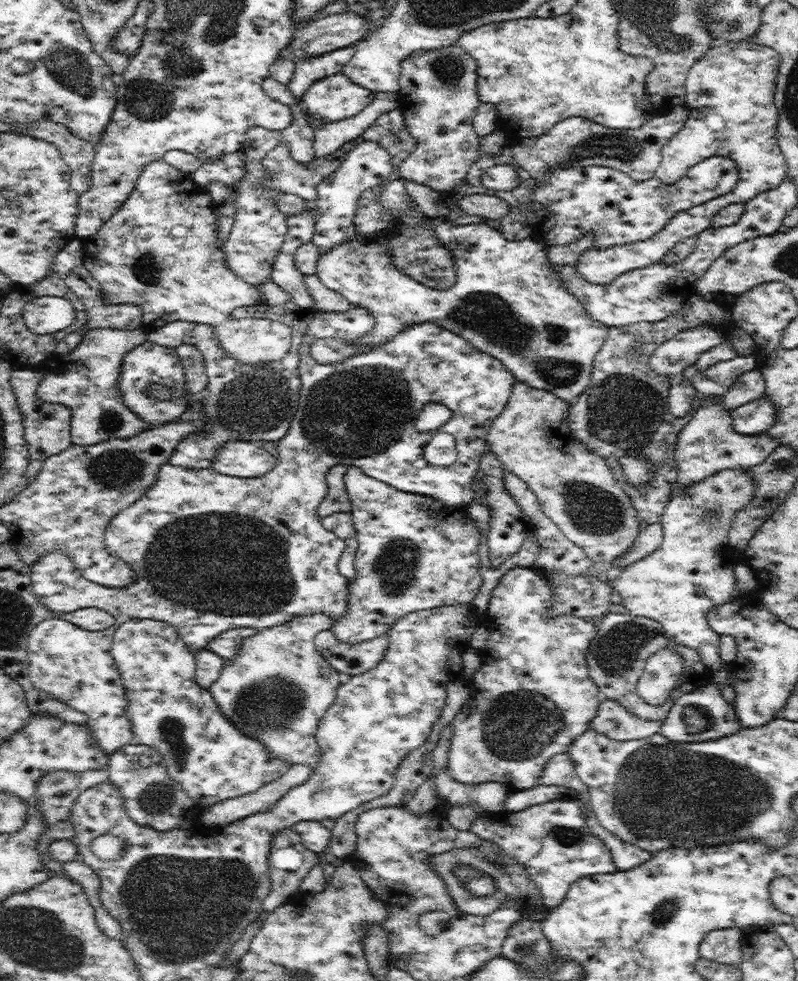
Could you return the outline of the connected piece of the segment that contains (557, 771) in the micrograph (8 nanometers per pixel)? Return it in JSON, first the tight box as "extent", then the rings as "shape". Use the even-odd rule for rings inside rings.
{"extent":[537,752,653,872],"shape":[[[561,752],[561,754],[555,754],[555,756],[551,756],[547,762],[545,762],[545,768],[543,768],[543,772],[541,772],[541,776],[537,778],[537,786],[539,784],[543,784],[543,786],[565,786],[565,788],[571,788],[571,790],[575,790],[577,792],[577,800],[581,800],[583,802],[583,806],[587,808],[585,810],[585,824],[589,826],[589,830],[591,830],[591,834],[595,834],[597,838],[601,838],[603,842],[605,842],[605,848],[609,850],[609,854],[613,856],[613,864],[615,864],[615,868],[617,868],[617,872],[623,872],[623,870],[629,870],[629,868],[637,868],[641,862],[647,862],[649,858],[653,858],[653,854],[649,854],[649,852],[645,852],[645,850],[641,850],[641,848],[637,848],[637,846],[633,846],[633,844],[629,844],[629,842],[621,842],[617,836],[613,836],[613,834],[609,834],[609,830],[605,830],[601,824],[599,824],[599,820],[595,818],[595,814],[593,814],[593,810],[591,810],[591,804],[589,804],[589,796],[587,796],[587,786],[579,780],[579,776],[575,774],[575,768],[573,768],[573,762],[571,762],[571,758],[569,758],[569,754],[567,752]]]}

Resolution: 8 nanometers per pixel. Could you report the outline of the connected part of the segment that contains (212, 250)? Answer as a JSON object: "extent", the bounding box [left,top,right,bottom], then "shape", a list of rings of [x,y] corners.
{"extent":[81,160,291,364],"shape":[[[157,160],[155,164],[151,164],[151,168],[145,168],[143,176],[139,178],[139,184],[137,184],[137,190],[131,194],[131,198],[125,202],[125,206],[107,222],[103,224],[103,228],[91,236],[91,238],[81,238],[81,242],[85,244],[87,248],[87,262],[85,266],[91,270],[91,274],[103,284],[103,290],[105,290],[105,298],[111,302],[111,304],[137,304],[143,308],[145,312],[145,324],[143,328],[147,332],[153,332],[157,328],[163,328],[167,324],[173,324],[173,322],[193,322],[193,324],[211,324],[213,326],[213,332],[215,336],[219,338],[219,344],[221,348],[225,348],[225,352],[233,358],[237,358],[239,362],[243,364],[267,364],[271,360],[283,360],[287,354],[289,354],[289,348],[291,348],[291,328],[285,326],[283,322],[275,322],[275,320],[269,320],[269,318],[233,318],[231,312],[235,308],[241,308],[241,306],[253,306],[261,292],[257,286],[241,280],[239,276],[235,276],[231,272],[231,268],[225,264],[225,256],[223,256],[223,250],[221,250],[221,242],[217,240],[217,210],[213,208],[211,204],[211,198],[205,194],[203,188],[199,188],[193,180],[191,180],[191,174],[181,174],[179,170],[175,170],[175,166],[169,166],[165,160]]]}

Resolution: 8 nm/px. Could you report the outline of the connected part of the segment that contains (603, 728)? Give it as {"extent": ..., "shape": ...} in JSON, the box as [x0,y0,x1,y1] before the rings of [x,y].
{"extent":[589,700,663,740],"shape":[[[603,700],[599,704],[597,714],[589,722],[589,728],[595,732],[605,734],[611,740],[639,740],[639,738],[649,738],[659,734],[663,722],[651,722],[651,720],[641,720],[633,714],[629,714],[617,700]]]}

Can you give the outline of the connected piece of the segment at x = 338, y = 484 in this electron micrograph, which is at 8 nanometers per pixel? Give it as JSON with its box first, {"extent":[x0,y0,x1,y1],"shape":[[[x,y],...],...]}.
{"extent":[317,464,351,518],"shape":[[[337,464],[327,470],[325,480],[327,480],[327,494],[317,506],[319,518],[333,516],[339,512],[351,512],[351,500],[345,490],[345,472],[347,468],[343,464]]]}

